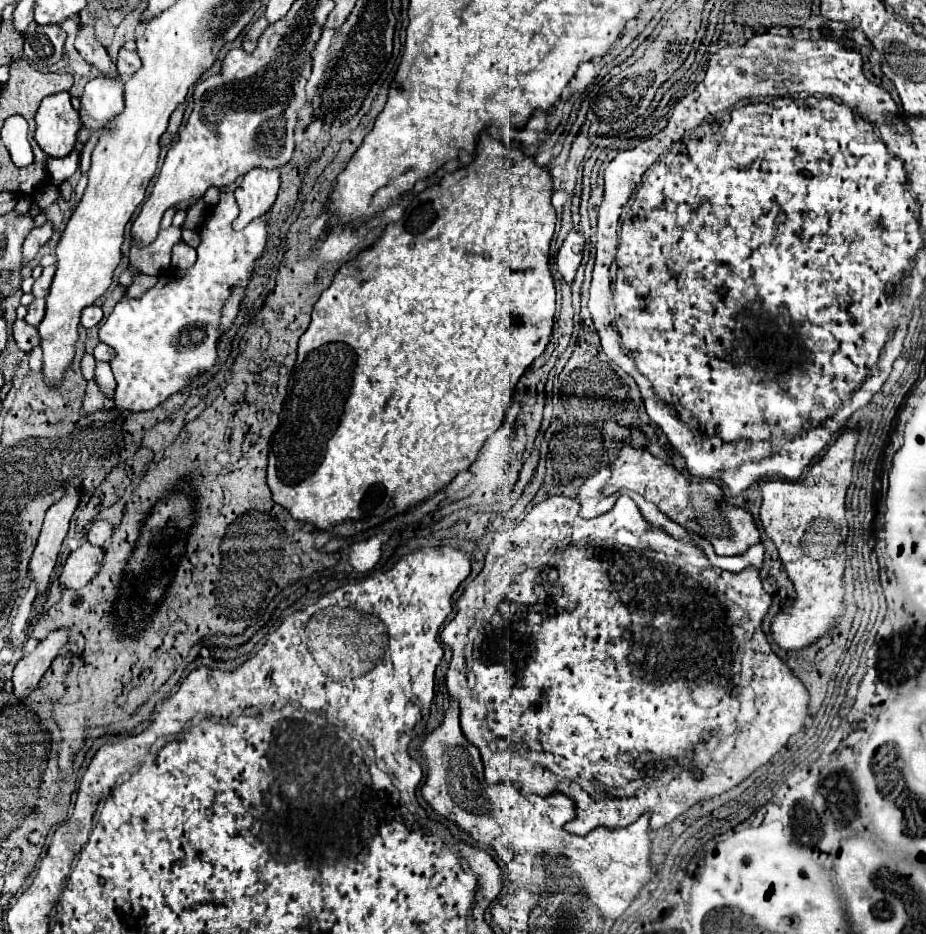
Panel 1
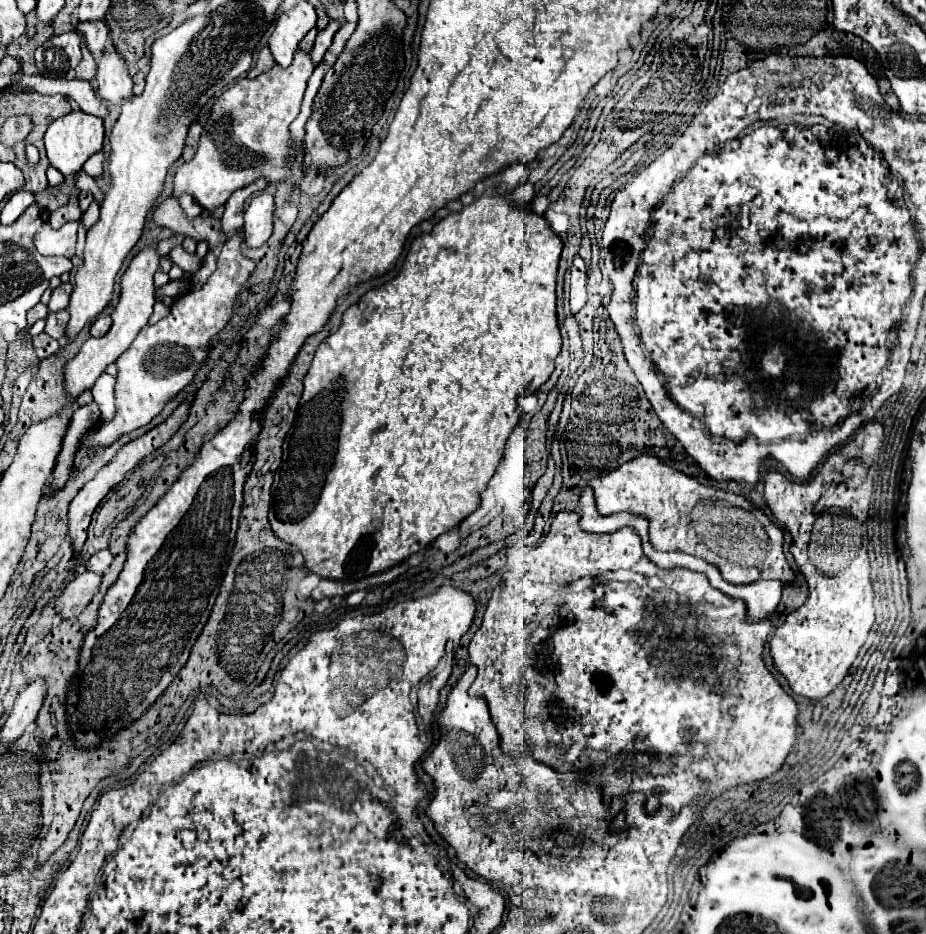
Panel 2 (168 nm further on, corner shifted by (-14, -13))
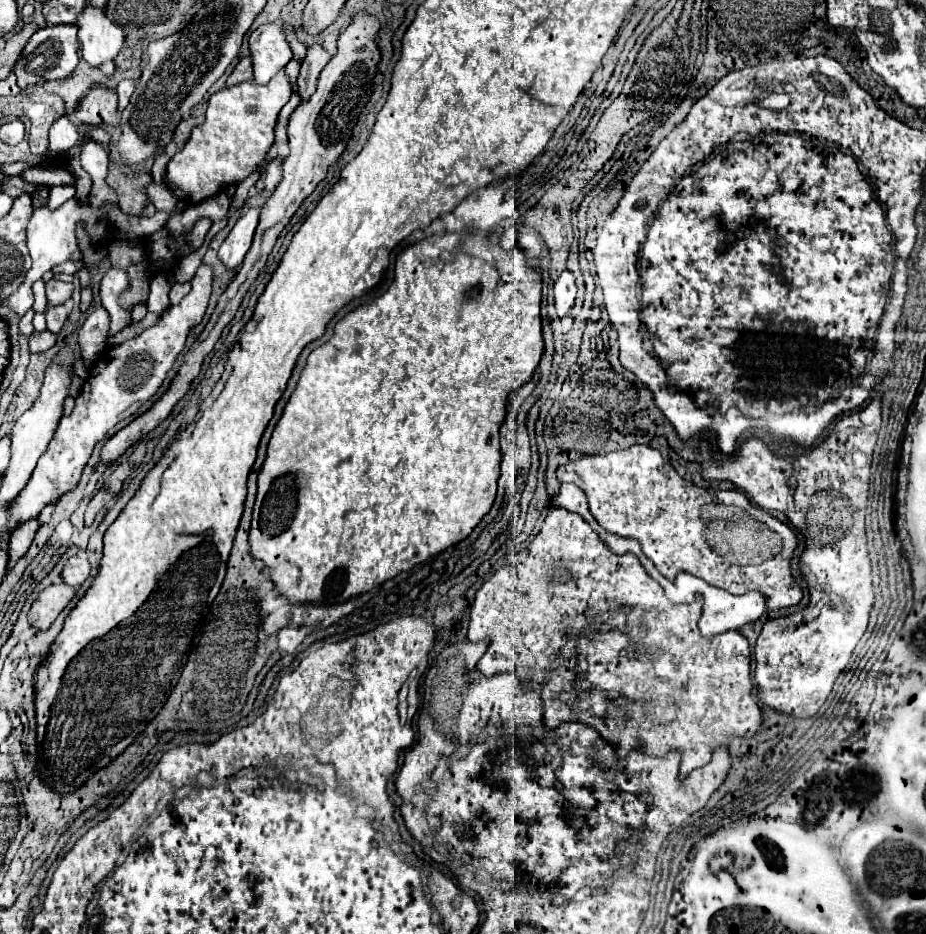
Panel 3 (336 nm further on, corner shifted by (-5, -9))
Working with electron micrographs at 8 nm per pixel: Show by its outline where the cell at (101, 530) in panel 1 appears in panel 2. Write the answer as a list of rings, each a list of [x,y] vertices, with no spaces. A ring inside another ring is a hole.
[[[102,549],[98,553],[94,553],[88,561],[86,561],[86,569],[96,571],[96,573],[104,573],[112,563],[112,553],[108,549]]]

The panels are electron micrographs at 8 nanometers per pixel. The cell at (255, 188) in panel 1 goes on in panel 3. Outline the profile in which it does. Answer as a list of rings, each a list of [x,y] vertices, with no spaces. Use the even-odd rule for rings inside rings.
[[[251,207],[235,223],[235,227],[231,229],[231,233],[227,235],[227,239],[219,247],[219,259],[223,261],[223,265],[227,269],[237,269],[243,263],[243,257],[247,255],[247,251],[251,247],[257,221],[259,221],[259,207]]]

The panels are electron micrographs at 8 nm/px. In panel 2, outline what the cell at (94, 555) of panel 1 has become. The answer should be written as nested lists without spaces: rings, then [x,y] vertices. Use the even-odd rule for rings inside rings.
[[[84,571],[74,581],[70,581],[62,595],[56,599],[58,615],[62,615],[62,619],[72,619],[80,615],[100,589],[100,579],[102,575],[96,575],[94,571]]]

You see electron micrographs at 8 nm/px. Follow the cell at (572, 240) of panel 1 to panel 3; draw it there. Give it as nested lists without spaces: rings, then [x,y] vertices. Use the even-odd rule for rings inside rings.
[[[563,271],[553,287],[555,309],[557,309],[559,319],[569,315],[569,309],[573,307],[573,301],[575,301],[575,293],[577,293],[577,287],[575,287],[575,279],[573,279],[571,271]]]

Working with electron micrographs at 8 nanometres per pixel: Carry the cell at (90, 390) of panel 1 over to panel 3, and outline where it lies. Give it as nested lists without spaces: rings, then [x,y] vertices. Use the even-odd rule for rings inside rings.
[[[31,519],[31,521],[27,521],[27,525],[21,525],[13,533],[11,543],[9,543],[9,565],[7,565],[7,571],[11,571],[11,567],[15,565],[15,561],[27,553],[27,549],[33,543],[33,537],[35,537],[37,529],[39,529],[37,519]]]

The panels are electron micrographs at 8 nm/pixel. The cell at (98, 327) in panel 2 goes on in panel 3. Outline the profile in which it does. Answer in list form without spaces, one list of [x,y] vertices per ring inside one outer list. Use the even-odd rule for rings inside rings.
[[[95,307],[87,315],[79,331],[79,351],[85,361],[93,361],[103,351],[103,343],[107,343],[109,321],[111,319],[103,307]]]

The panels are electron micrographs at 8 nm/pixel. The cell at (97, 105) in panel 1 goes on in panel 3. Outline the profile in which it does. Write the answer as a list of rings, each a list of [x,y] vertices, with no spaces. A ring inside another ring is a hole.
[[[87,5],[79,15],[77,27],[83,59],[93,67],[99,67],[107,59],[115,59],[123,47],[125,33],[121,27],[109,21],[105,9]]]

